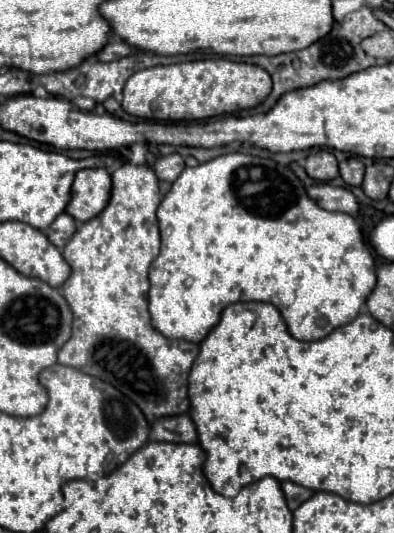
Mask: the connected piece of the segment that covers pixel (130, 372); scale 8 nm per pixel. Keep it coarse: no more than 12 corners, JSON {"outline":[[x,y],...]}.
{"outline":[[146,165],[62,251],[58,363],[148,423],[188,413],[198,343],[150,323],[160,189]]}

